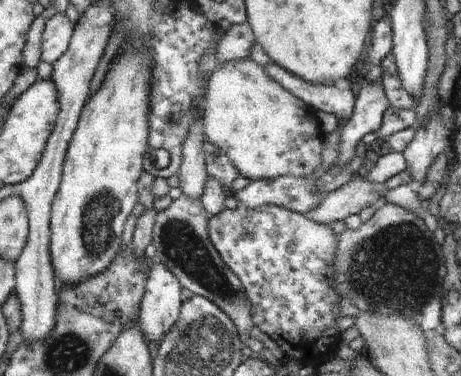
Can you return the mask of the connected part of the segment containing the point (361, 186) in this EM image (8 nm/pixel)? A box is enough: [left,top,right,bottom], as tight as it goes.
[303,175,389,227]

